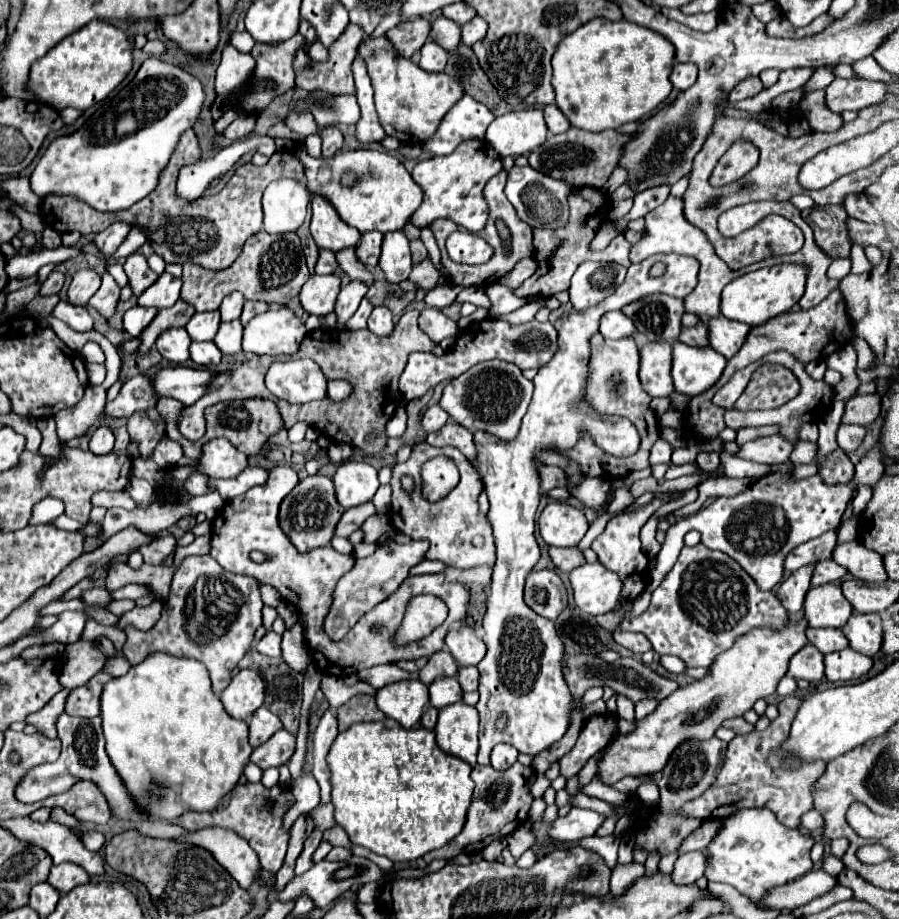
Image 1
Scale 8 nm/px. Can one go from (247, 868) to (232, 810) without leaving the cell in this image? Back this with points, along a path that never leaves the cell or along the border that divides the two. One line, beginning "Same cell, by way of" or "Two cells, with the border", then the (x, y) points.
Two cells, with the border (192, 831), (210, 827), (233, 830), (255, 850), (262, 869)

